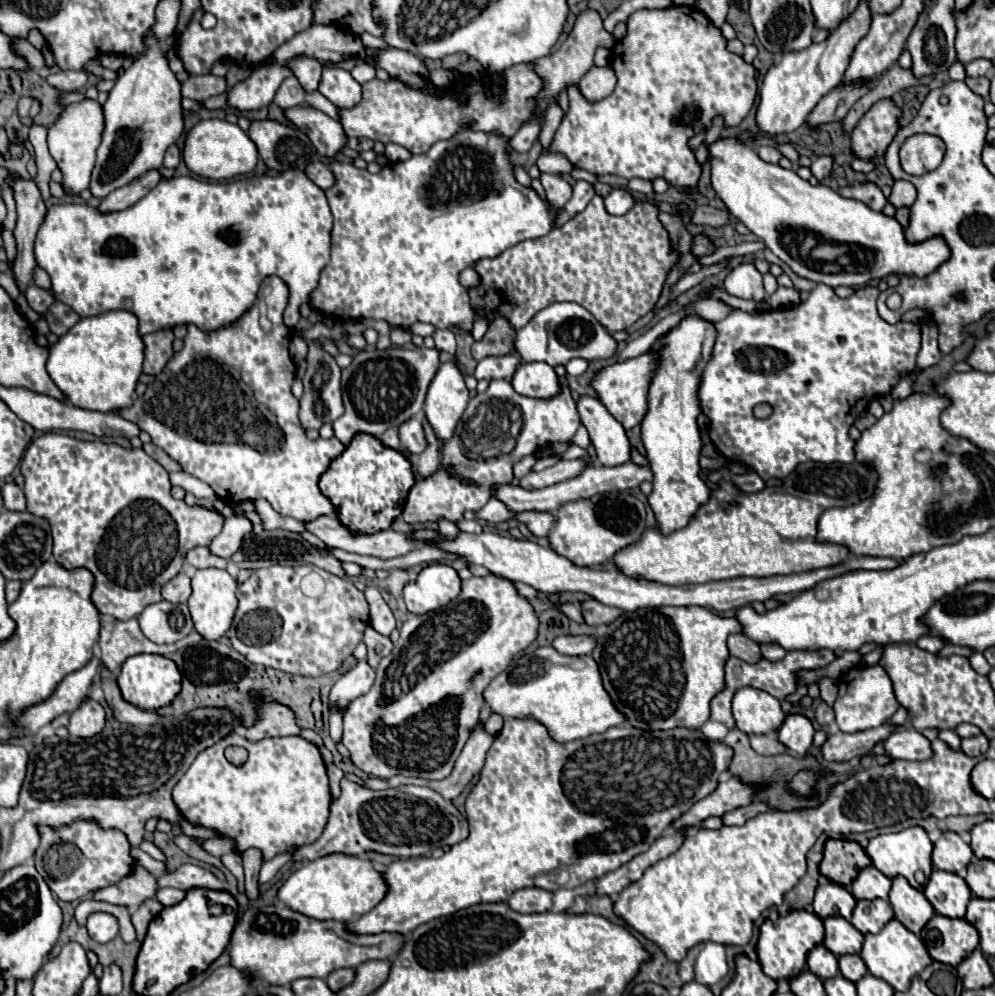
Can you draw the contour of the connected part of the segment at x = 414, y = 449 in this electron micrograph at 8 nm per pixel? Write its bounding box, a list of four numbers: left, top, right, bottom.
[400,419,428,457]

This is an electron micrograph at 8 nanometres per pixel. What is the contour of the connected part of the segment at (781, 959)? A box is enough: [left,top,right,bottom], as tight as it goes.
[758,909,824,979]

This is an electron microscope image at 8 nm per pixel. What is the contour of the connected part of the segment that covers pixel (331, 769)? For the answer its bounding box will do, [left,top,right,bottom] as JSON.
[326,763,344,798]

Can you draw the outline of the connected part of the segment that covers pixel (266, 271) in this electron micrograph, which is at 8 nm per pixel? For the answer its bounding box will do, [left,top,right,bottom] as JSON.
[34,169,332,337]

